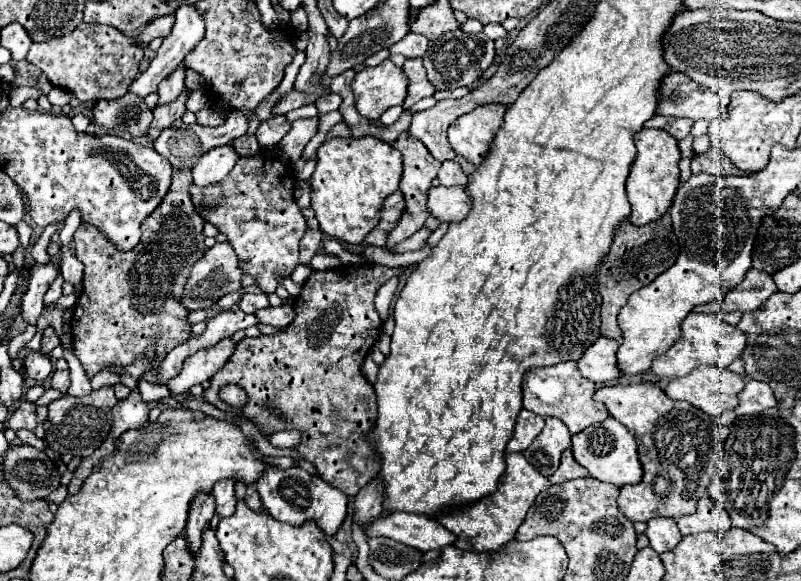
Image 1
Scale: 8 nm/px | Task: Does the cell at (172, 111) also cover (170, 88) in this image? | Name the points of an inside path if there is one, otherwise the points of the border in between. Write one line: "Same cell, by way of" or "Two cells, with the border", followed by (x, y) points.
Two cells, with the border (159, 103), (165, 104), (168, 102), (173, 102), (185, 89)

